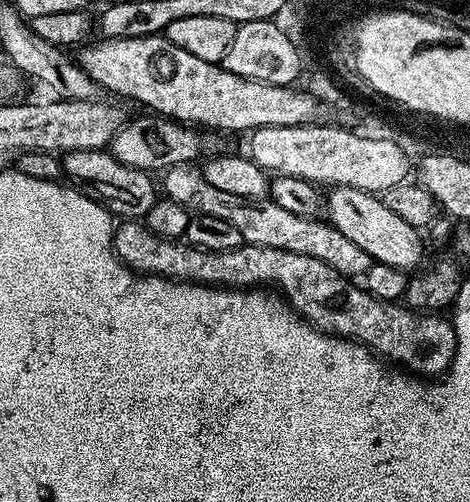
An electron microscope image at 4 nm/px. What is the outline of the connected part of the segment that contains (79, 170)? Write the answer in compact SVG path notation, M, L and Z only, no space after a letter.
M104 148L67 152L60 157L60 162L62 173L70 176L74 185L80 186L86 196L93 197L114 217L143 218L159 199L158 185L157 188L153 185L154 177L150 173L119 162L112 151Z

